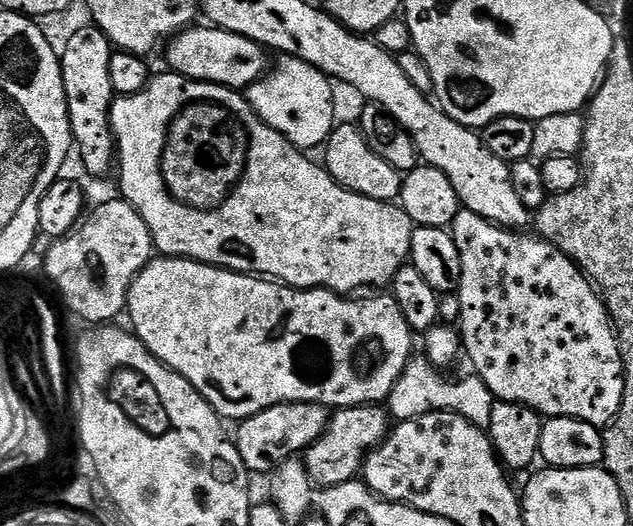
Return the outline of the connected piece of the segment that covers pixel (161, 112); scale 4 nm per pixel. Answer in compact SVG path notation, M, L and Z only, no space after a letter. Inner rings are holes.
M169 70L163 71L163 76L155 75L151 79L150 83L147 84L144 90L140 90L136 94L131 96L118 96L115 99L111 109L111 127L115 130L116 142L118 145L118 160L120 163L120 170L122 168L122 192L121 195L125 200L130 203L136 211L144 218L144 222L148 226L150 236L154 239L154 247L163 256L181 256L184 260L198 260L202 264L211 264L217 268L227 268L229 272L241 272L243 274L254 274L257 273L259 277L269 278L275 282L281 282L289 287L296 289L304 288L326 288L329 292L336 292L339 294L358 294L361 288L370 288L366 290L386 290L391 287L394 283L394 276L400 271L401 268L411 259L411 250L413 234L415 230L415 223L411 220L410 216L406 212L406 209L399 206L394 202L387 202L384 200L373 200L372 198L364 198L360 194L355 192L349 192L347 188L341 188L330 173L326 171L325 167L321 163L318 164L314 160L309 160L307 153L301 148L296 148L292 142L285 140L282 135L276 130L272 130L272 126L268 126L258 117L256 110L250 105L249 100L246 99L245 95L241 91L233 88L225 88L222 84L209 84L208 82L200 82L199 80L189 80L186 76L180 75L178 72L172 72ZM226 168L238 168L242 169L238 172L238 185L234 188L234 193L226 200Z

